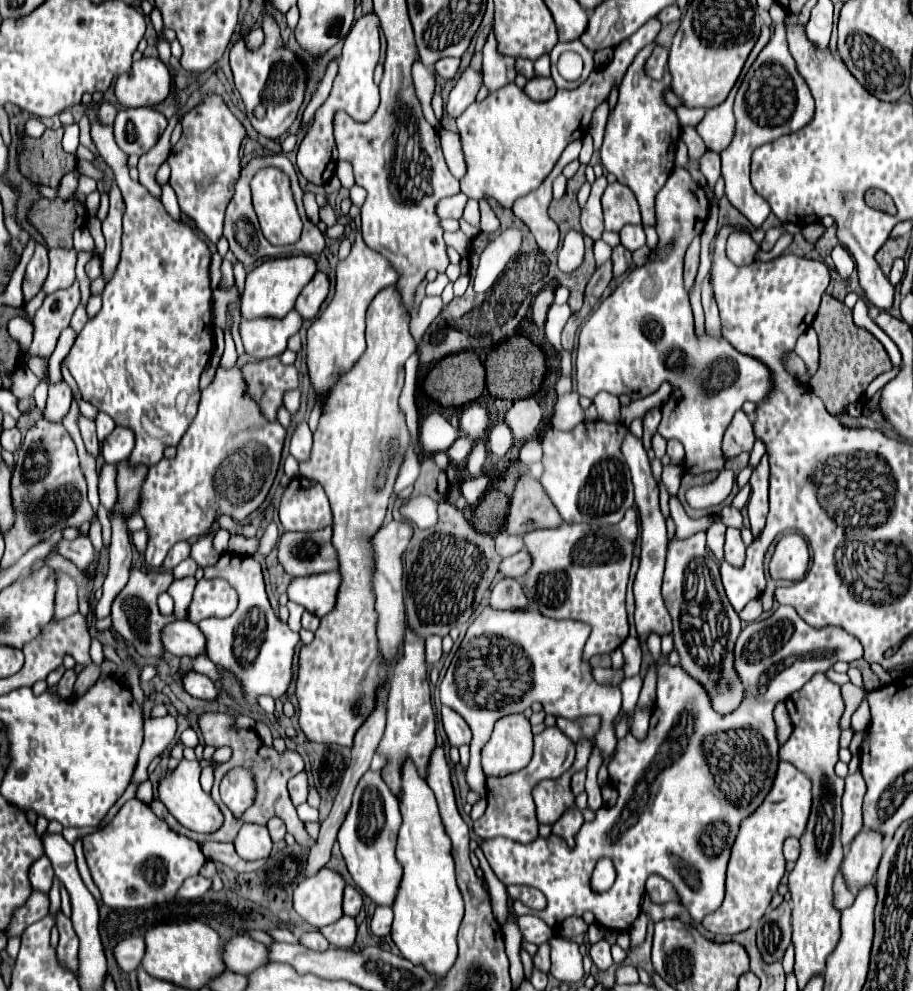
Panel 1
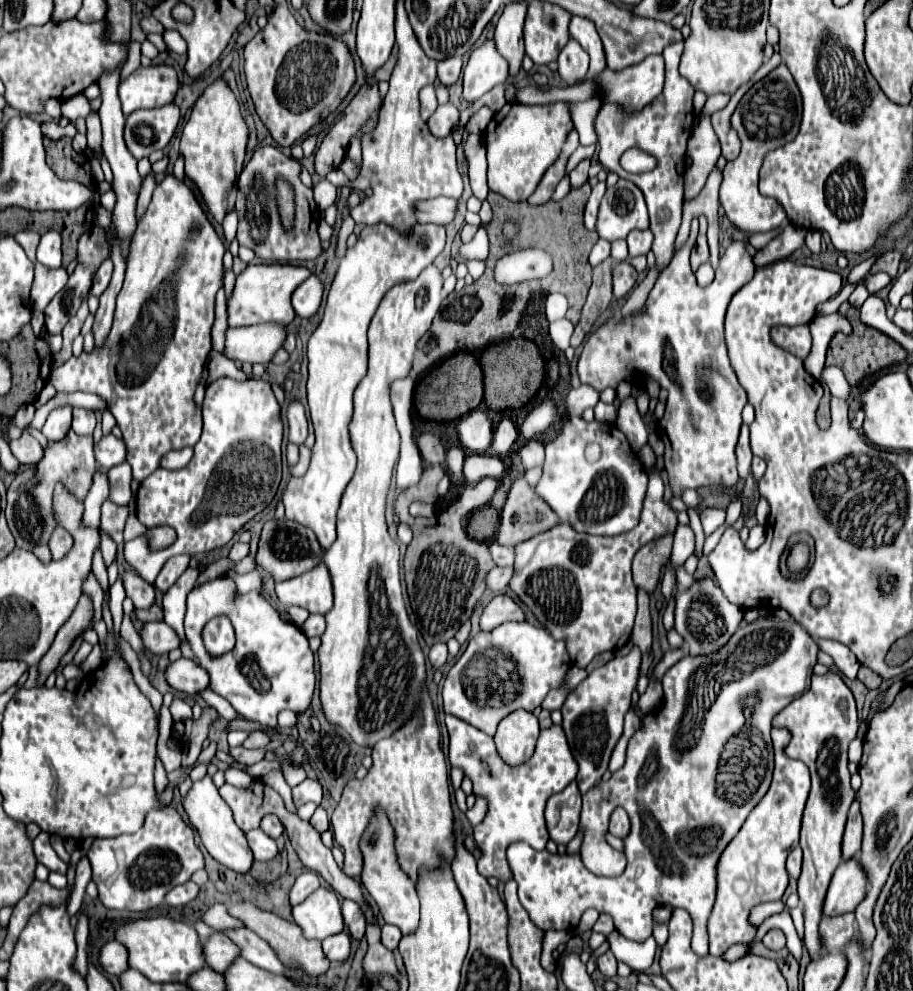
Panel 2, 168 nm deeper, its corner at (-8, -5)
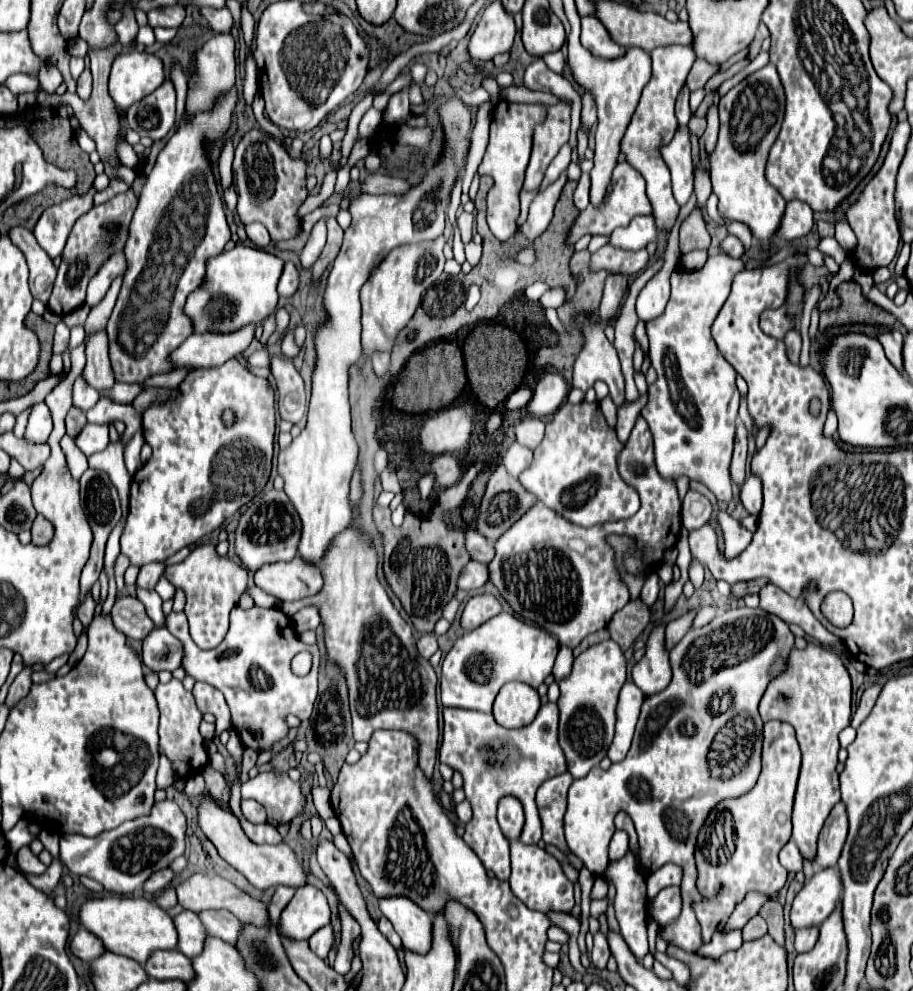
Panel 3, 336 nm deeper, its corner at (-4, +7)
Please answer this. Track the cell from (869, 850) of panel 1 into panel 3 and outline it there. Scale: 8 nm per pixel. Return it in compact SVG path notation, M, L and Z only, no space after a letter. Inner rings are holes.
M835 869L817 871L795 895L789 921L795 931L821 925L837 907L843 885Z

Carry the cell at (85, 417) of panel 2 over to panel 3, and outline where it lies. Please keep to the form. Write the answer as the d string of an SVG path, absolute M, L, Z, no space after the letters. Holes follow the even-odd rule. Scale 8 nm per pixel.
M81 375L73 383L73 405L89 411L99 401L99 391L93 389Z

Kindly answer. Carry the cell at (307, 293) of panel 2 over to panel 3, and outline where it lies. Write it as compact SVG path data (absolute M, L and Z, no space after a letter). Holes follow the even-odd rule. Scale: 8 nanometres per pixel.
M285 263L283 265L283 275L279 277L279 297L289 299L295 291L297 291L297 283L299 283L299 271L293 263Z

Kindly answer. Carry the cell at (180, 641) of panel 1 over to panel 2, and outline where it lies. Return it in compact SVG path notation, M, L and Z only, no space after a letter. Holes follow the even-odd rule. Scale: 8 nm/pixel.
M163 621L143 625L141 639L145 643L145 649L155 655L163 655L163 653L169 653L169 651L181 647L181 637L175 633L175 629L171 629Z

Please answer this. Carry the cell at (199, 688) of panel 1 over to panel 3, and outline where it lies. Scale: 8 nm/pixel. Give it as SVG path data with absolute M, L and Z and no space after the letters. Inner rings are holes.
M165 627L151 629L151 635L143 639L143 663L151 671L175 671L181 665L181 659L183 647Z

